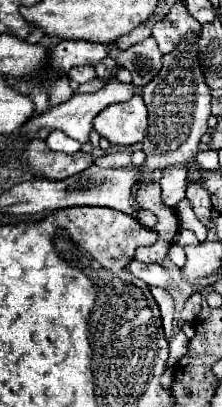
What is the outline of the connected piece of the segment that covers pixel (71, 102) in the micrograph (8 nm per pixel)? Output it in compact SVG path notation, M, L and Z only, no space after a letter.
M112 79L108 85L104 85L100 91L96 93L88 93L88 95L80 95L80 93L74 93L72 99L68 99L66 103L60 103L56 107L50 107L48 111L40 113L40 115L34 115L32 119L28 119L24 123L24 127L20 129L20 135L26 135L28 141L32 139L44 139L52 133L52 131L62 131L66 133L68 137L80 141L80 143L88 143L88 137L90 137L90 131L92 131L92 121L94 117L106 109L108 105L114 105L114 103L122 103L122 101L128 101L130 97L134 97L136 93L140 93L142 89L140 87L134 87L132 83L120 83L118 79Z

